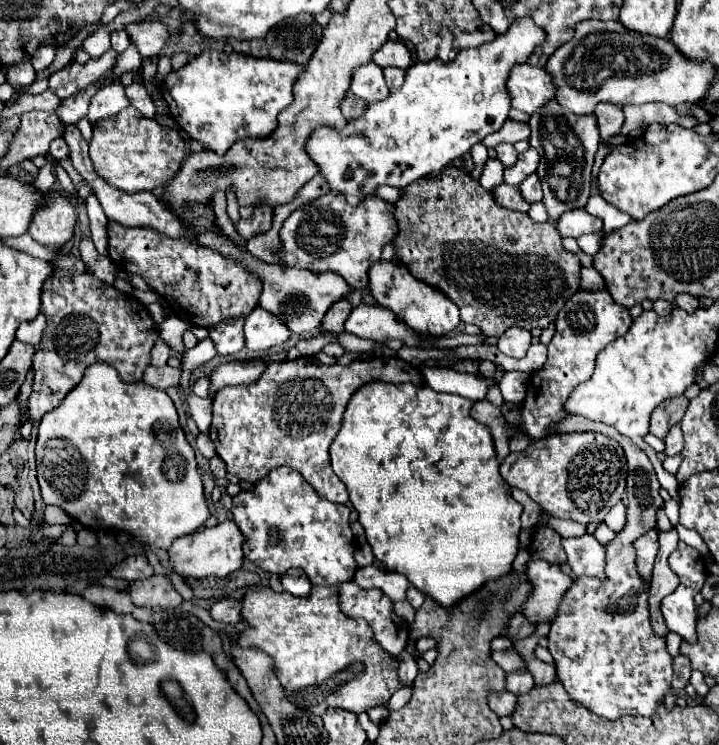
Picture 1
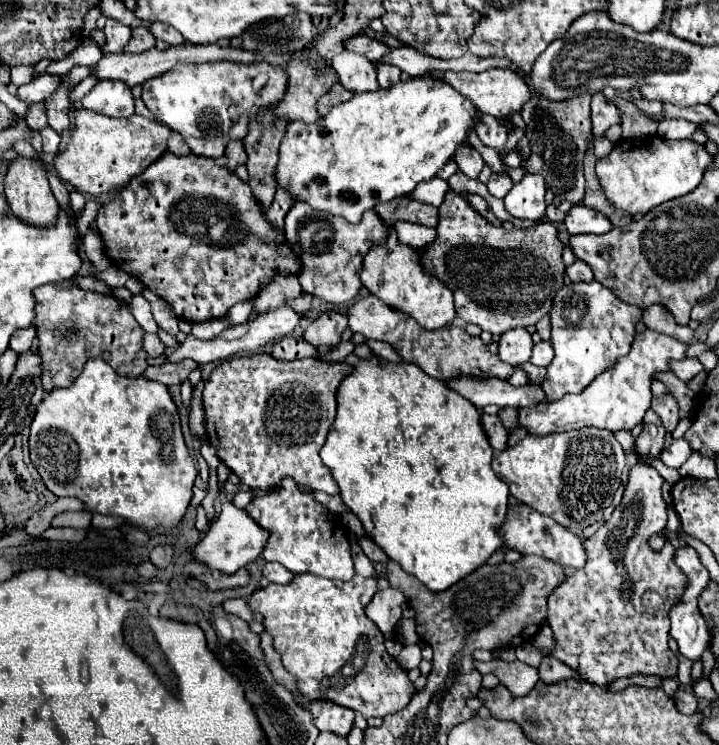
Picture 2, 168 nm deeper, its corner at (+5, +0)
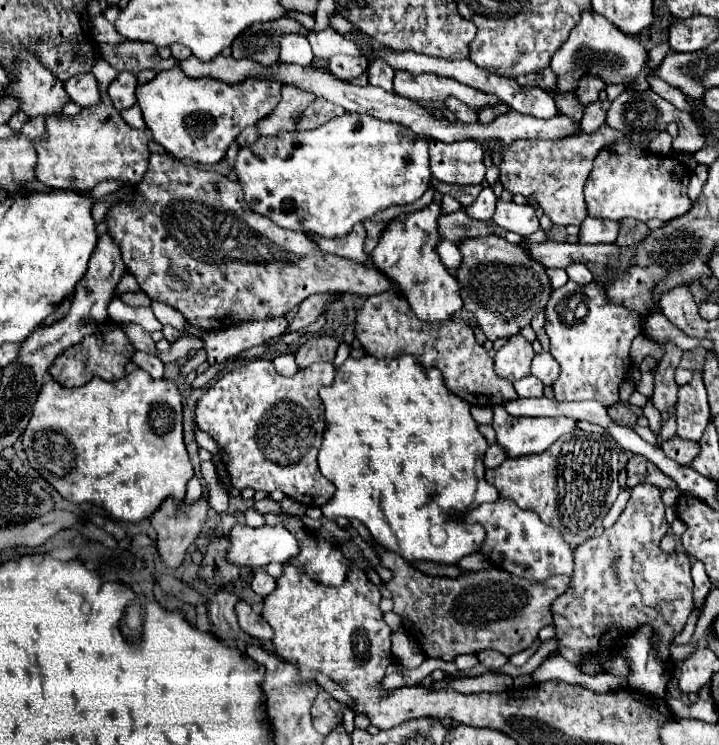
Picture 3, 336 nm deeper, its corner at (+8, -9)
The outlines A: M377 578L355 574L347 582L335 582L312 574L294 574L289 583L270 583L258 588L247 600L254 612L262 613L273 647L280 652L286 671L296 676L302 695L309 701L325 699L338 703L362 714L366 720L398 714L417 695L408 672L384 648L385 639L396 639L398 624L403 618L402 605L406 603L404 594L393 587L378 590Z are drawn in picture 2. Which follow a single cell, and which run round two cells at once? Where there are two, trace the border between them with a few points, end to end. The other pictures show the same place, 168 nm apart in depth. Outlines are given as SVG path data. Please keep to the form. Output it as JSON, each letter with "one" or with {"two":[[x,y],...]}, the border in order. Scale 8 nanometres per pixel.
{"A":{"two":[[379,590],[365,606],[365,612],[385,638]]}}

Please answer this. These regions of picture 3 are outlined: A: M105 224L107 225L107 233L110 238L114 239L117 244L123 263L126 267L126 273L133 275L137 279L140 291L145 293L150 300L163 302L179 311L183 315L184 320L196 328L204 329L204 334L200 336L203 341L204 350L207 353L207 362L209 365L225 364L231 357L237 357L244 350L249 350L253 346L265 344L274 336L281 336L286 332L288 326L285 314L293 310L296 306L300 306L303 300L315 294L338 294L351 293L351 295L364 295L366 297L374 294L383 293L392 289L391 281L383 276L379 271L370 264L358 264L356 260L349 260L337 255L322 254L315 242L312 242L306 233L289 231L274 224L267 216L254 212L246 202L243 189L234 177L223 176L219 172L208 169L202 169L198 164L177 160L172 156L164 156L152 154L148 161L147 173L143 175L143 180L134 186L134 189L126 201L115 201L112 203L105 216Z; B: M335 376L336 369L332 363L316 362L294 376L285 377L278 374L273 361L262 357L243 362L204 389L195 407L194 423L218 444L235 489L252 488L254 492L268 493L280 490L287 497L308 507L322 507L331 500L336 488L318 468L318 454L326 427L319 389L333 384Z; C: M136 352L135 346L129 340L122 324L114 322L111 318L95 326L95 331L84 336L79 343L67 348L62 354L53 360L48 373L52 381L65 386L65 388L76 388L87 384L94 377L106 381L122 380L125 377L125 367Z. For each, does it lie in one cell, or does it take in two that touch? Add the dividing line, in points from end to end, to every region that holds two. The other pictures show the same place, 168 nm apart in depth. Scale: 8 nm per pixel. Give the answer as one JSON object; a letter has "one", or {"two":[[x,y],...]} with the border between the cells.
{"A":{"two":[[284,315],[238,321],[225,329],[204,331]]},"B":"one","C":"one"}

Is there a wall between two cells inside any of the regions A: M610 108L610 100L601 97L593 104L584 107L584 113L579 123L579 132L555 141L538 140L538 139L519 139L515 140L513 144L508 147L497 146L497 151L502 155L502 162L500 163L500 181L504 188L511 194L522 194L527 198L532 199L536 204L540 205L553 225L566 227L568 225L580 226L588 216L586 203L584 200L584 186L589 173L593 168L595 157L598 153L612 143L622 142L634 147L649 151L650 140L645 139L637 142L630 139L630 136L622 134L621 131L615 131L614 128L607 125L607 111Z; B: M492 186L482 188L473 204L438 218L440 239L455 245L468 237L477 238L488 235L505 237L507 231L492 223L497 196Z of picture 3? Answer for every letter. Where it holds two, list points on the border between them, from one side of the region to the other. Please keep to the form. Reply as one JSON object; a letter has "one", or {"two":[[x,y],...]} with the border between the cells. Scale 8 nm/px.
{"A":{"two":[[606,125],[592,133],[579,131]]},"B":{"two":[[465,207],[464,210],[470,218],[491,221]]}}

